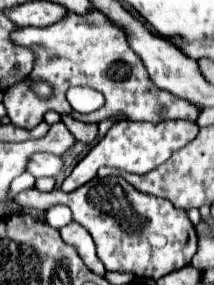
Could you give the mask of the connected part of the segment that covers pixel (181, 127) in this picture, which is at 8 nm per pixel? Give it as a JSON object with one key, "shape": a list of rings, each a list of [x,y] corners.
{"shape":[[[174,120],[174,122],[160,122],[160,124],[148,124],[148,122],[116,122],[108,134],[76,164],[72,174],[64,180],[62,190],[72,192],[86,182],[90,182],[98,168],[102,166],[112,166],[118,170],[126,170],[132,174],[146,174],[154,170],[156,166],[164,164],[176,150],[184,148],[188,142],[192,142],[198,134],[198,124],[196,122],[186,122],[186,120]]]}

